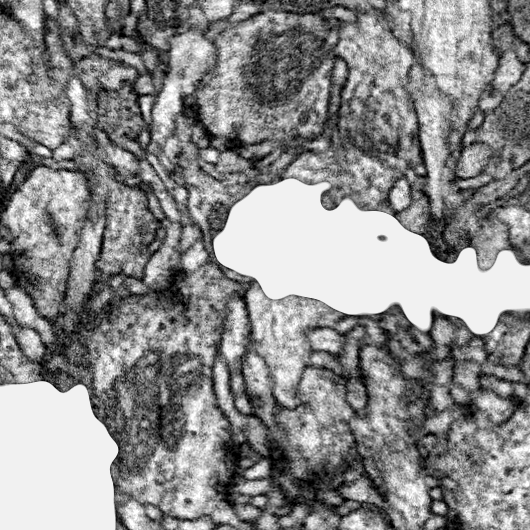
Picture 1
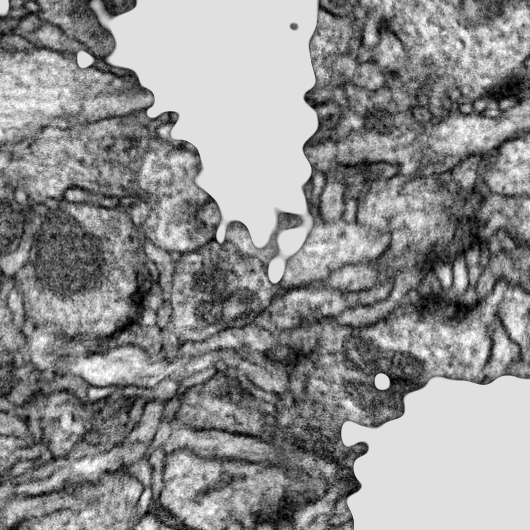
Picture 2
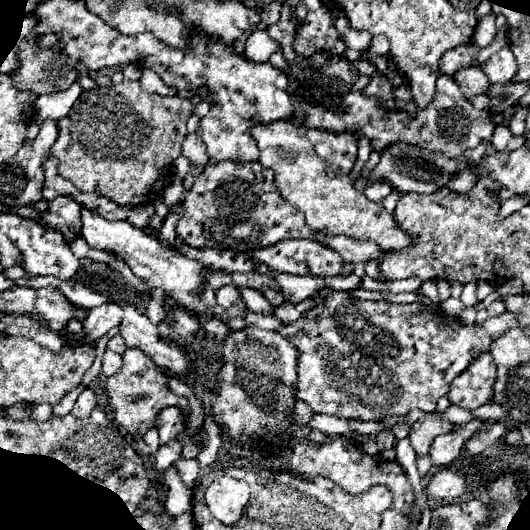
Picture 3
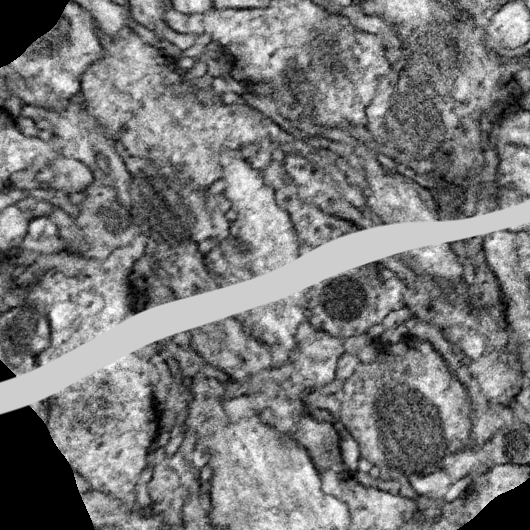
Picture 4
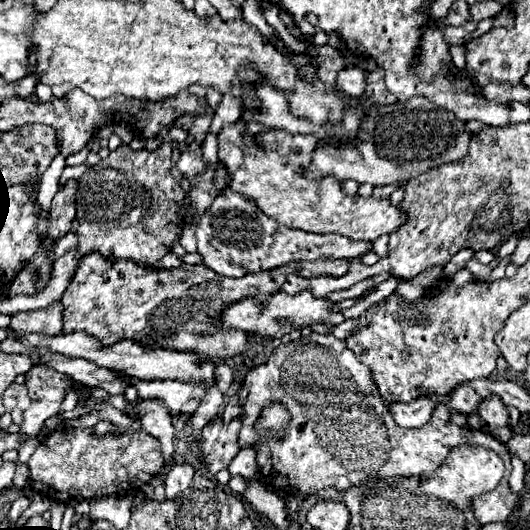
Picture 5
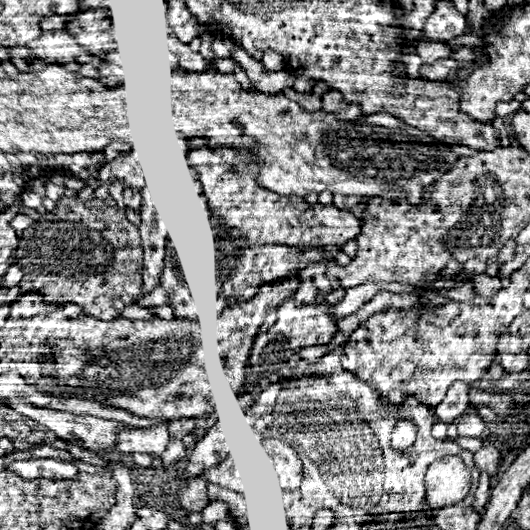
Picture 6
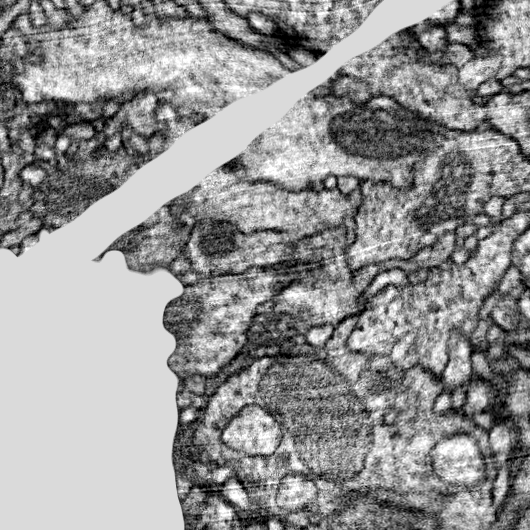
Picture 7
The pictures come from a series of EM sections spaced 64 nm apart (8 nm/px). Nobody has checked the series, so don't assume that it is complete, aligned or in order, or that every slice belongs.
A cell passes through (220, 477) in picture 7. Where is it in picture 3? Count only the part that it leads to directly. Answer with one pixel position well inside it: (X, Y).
(172, 426)

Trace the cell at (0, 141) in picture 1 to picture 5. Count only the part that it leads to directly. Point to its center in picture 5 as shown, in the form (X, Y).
(181, 476)

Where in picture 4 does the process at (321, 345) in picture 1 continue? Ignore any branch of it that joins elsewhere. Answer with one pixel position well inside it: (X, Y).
(214, 202)

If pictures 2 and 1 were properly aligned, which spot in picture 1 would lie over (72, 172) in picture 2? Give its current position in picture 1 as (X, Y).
(363, 71)

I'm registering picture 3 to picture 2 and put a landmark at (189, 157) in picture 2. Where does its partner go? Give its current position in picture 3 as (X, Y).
(272, 74)

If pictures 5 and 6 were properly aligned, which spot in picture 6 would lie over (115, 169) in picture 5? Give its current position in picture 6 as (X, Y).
(61, 218)

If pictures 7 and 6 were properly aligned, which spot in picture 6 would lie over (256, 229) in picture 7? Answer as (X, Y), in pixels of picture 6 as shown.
(256, 242)

